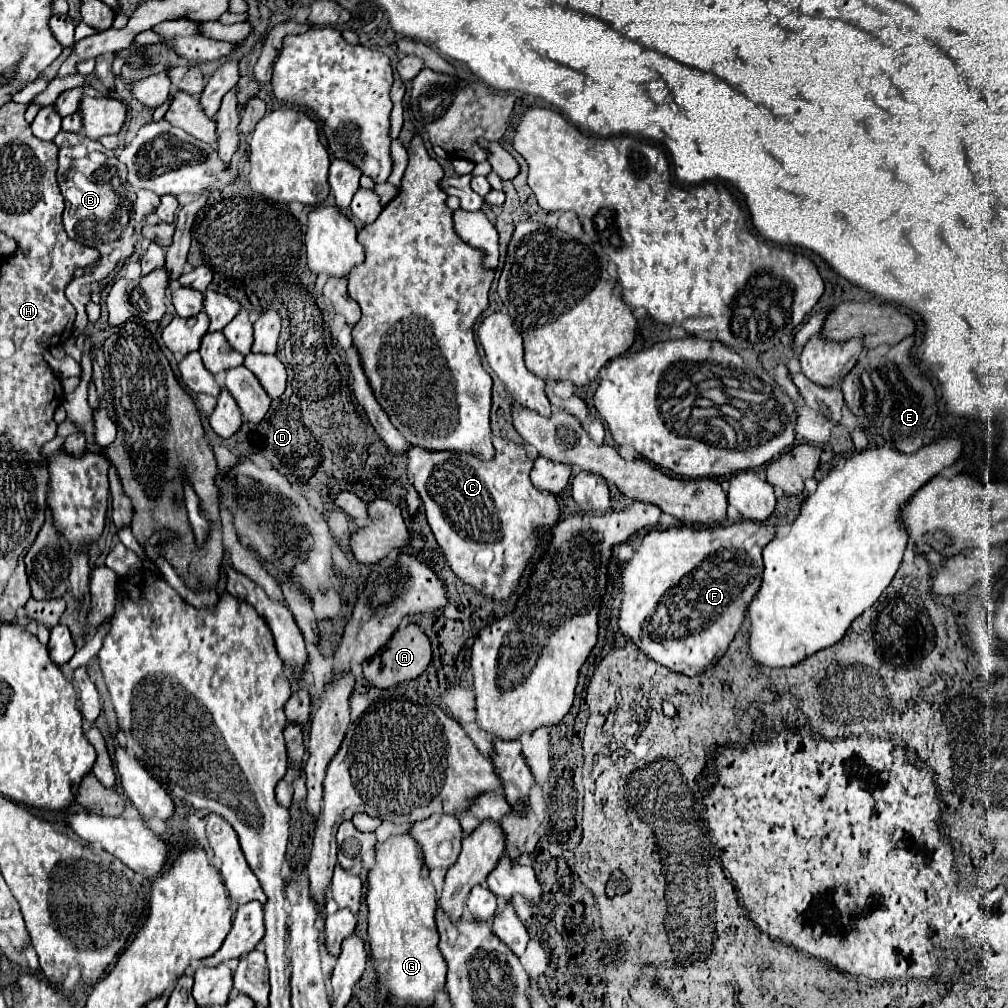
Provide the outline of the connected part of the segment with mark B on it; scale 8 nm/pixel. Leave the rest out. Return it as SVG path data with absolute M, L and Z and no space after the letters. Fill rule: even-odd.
M60 132L54 140L54 144L58 146L58 186L60 192L64 196L66 208L64 208L64 230L66 234L86 246L92 246L100 252L100 258L96 262L96 266L92 268L92 272L86 272L82 278L74 278L68 286L66 286L66 298L70 300L70 304L76 308L76 322L74 322L74 334L82 334L82 330L88 324L88 316L86 316L86 304L90 302L90 292L92 292L92 284L104 280L114 268L118 268L120 264L124 264L130 258L132 252L132 234L134 234L134 224L130 222L130 210L132 210L132 198L130 194L134 192L132 186L128 186L126 180L126 166L122 166L122 162L114 156L114 152L106 152L106 148L100 142L92 142L90 138L86 138L86 134L82 132Z

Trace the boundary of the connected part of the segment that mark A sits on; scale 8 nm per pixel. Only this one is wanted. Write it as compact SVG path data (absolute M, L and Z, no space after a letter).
M408 624L406 628L394 634L394 638L380 650L380 654L364 662L364 678L376 688L390 688L394 684L418 678L430 664L430 658L432 658L432 650L428 636L420 630L418 624Z

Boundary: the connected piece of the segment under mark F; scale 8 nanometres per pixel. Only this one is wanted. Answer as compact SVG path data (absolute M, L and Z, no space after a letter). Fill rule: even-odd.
M740 520L734 522L730 526L724 528L706 528L706 530L694 530L688 526L674 526L668 530L652 530L650 534L646 534L642 538L642 542L636 546L636 554L630 562L624 564L622 568L622 606L620 606L620 632L628 638L634 640L634 644L648 654L650 658L654 658L658 664L674 670L674 672L682 672L686 676L698 676L702 674L712 660L720 660L724 656L724 652L728 650L728 644L734 640L734 636L740 632L744 620L746 620L746 606L754 600L754 594L758 594L758 586L762 584L762 548L774 538L776 534L776 526L774 524L766 524L766 522L752 522L752 520Z

